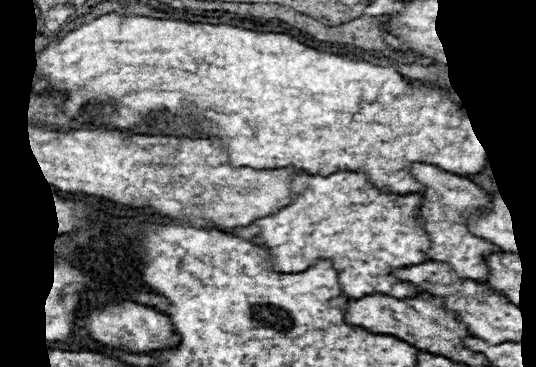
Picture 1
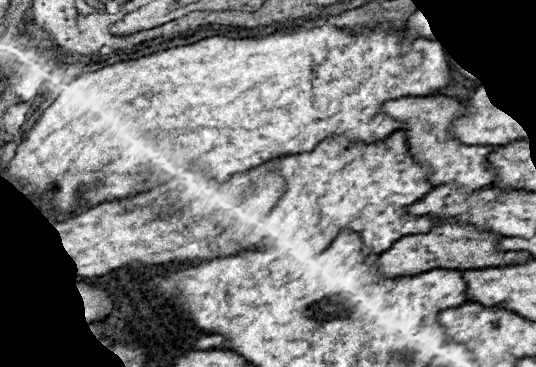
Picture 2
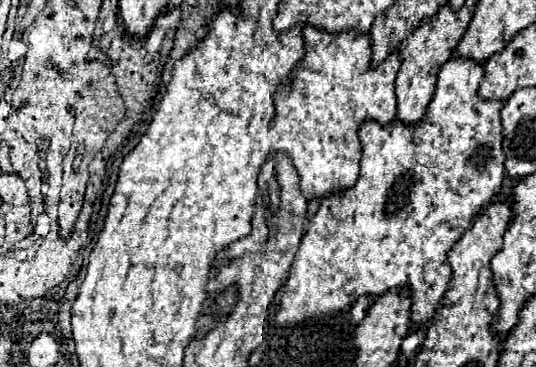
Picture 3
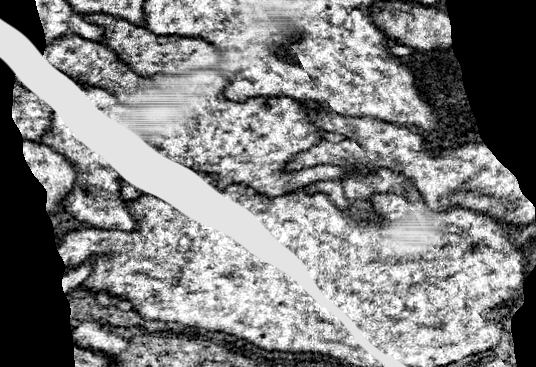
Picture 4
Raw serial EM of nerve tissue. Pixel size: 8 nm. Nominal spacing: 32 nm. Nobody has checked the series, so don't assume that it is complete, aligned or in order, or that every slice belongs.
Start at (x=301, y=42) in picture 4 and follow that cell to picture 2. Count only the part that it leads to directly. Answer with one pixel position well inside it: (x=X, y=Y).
(x=349, y=321)

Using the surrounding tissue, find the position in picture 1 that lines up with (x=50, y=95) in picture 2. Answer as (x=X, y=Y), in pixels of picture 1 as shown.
(x=96, y=10)

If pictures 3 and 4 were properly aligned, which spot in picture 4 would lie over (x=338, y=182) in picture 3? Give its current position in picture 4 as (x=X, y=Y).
(x=292, y=114)

